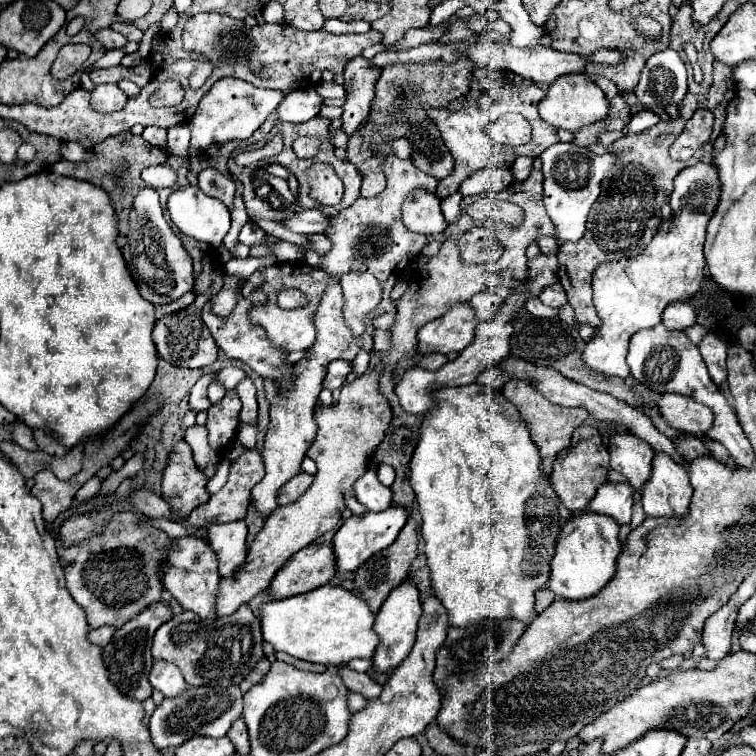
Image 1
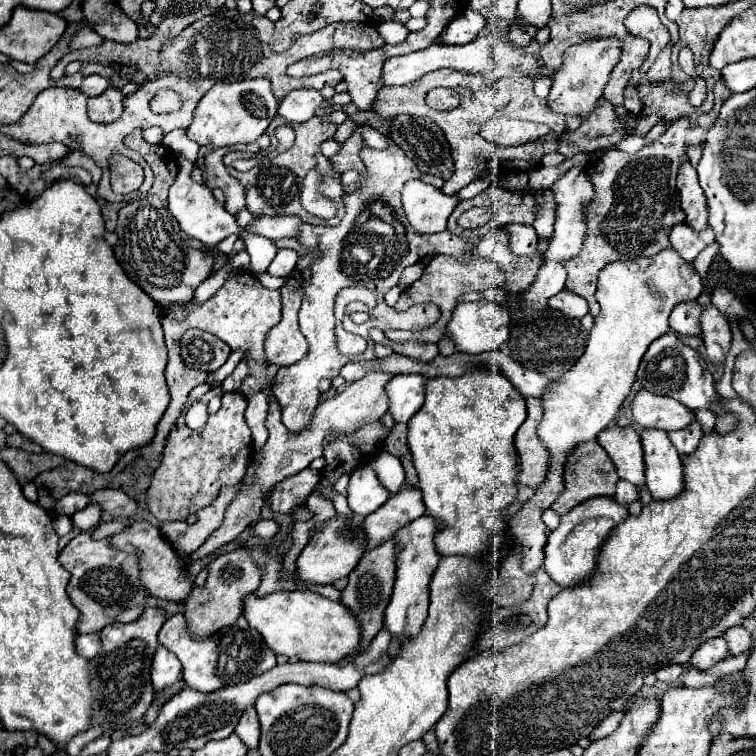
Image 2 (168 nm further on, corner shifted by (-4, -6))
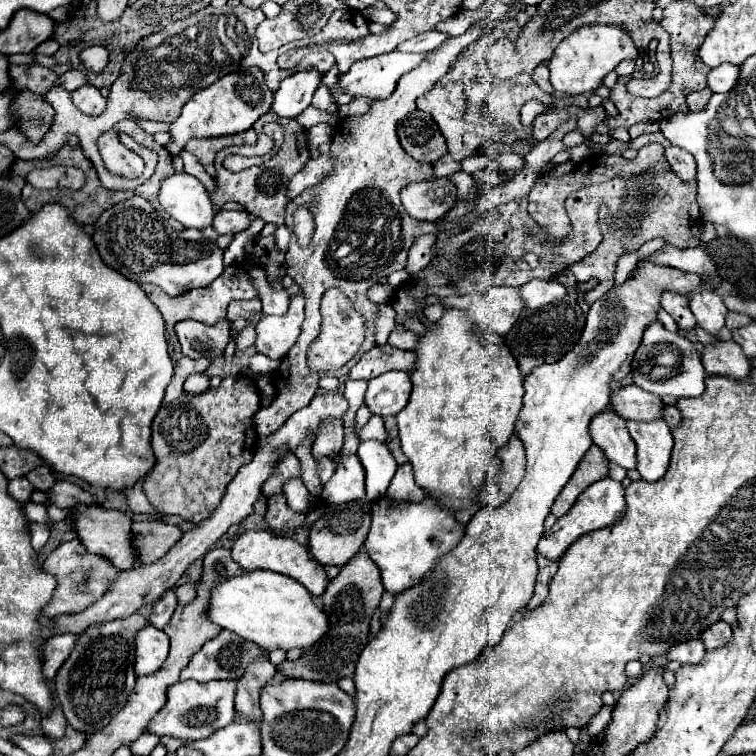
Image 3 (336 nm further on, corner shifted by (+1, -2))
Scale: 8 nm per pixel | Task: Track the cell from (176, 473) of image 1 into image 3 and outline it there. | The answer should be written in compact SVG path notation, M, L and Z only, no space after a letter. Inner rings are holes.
M229 375L221 381L217 389L211 389L203 395L181 395L177 401L173 401L167 407L161 407L157 417L153 419L153 439L151 447L157 457L157 463L151 471L151 475L145 479L143 491L149 499L149 503L161 513L161 515L179 515L189 523L203 521L221 501L229 481L235 477L237 469L251 461L253 451L257 447L257 433L253 429L253 415L261 407L259 403L257 387L253 385L251 377L245 375Z

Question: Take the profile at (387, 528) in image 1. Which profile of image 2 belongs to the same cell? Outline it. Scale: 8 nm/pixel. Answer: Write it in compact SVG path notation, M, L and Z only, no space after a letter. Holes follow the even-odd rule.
M404 485L402 491L390 495L382 509L370 513L364 519L364 533L368 539L368 549L388 541L402 525L422 517L426 513L422 493L418 487Z

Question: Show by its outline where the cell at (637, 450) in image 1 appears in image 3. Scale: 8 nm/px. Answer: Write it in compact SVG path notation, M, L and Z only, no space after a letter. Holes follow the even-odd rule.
M607 409L601 415L593 417L589 433L593 443L597 443L603 449L609 461L621 465L623 469L635 469L635 441L627 431L625 419Z

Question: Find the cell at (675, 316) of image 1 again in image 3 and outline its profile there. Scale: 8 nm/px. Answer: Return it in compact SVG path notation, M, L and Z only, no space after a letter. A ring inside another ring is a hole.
M665 293L661 299L661 307L675 319L679 329L695 329L695 317L689 309L689 297L677 293Z

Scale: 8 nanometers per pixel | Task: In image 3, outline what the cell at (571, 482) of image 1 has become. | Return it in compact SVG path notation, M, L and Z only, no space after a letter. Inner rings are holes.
M591 445L589 451L585 453L585 457L579 461L573 477L567 481L565 489L555 499L551 513L555 517L565 515L569 511L569 507L575 503L575 499L585 491L585 487L607 477L607 463L609 461L607 461L605 453L597 445Z

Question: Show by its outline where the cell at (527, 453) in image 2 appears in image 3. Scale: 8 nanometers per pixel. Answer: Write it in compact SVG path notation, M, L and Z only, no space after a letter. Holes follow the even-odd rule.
M515 433L497 455L501 459L501 469L487 481L479 499L479 503L485 507L503 505L525 477L525 447Z

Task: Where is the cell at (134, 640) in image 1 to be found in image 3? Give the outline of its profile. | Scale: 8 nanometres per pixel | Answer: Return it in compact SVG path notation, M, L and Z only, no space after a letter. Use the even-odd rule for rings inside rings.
M139 611L125 619L91 625L77 641L69 659L61 665L55 677L57 697L61 701L67 723L75 731L81 731L89 737L109 725L115 713L125 707L125 701L129 699L137 679L133 669L133 641L143 625L149 625L149 619Z

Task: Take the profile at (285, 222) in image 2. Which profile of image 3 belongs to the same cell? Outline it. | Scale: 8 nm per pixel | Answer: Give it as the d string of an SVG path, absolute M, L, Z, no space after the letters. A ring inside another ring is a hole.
M221 211L213 219L213 229L219 235L225 233L239 233L251 225L251 215L245 211Z

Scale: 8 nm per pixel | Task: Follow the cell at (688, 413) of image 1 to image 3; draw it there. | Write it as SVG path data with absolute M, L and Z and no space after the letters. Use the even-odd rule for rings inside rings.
M625 385L617 393L611 395L611 407L619 417L627 421L655 421L663 419L665 403L661 397L653 393L645 393L645 389L637 385Z

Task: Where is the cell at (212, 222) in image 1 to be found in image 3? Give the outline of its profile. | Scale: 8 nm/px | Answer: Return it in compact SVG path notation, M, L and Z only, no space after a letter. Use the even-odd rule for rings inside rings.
M175 173L161 183L159 203L183 227L203 231L213 223L215 209L207 189L187 173Z

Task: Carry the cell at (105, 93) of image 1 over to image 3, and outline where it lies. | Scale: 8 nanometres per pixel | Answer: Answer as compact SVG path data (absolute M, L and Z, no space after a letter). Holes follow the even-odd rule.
M85 85L77 91L73 91L71 97L73 97L73 103L77 105L79 111L83 111L85 115L93 115L93 117L99 117L107 105L107 99L93 85Z

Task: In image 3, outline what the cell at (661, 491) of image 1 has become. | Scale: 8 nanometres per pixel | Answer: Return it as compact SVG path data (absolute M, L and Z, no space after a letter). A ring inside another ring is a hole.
M663 419L641 423L627 421L627 429L637 443L637 471L641 479L653 483L659 481L667 469L673 451L671 429Z

